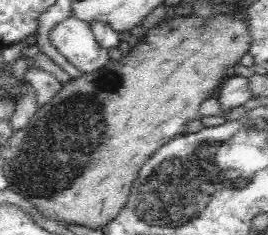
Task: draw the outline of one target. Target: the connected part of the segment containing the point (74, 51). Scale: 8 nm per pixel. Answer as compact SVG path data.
M68 17L49 33L51 44L82 74L105 66L107 49L99 46L87 23Z

